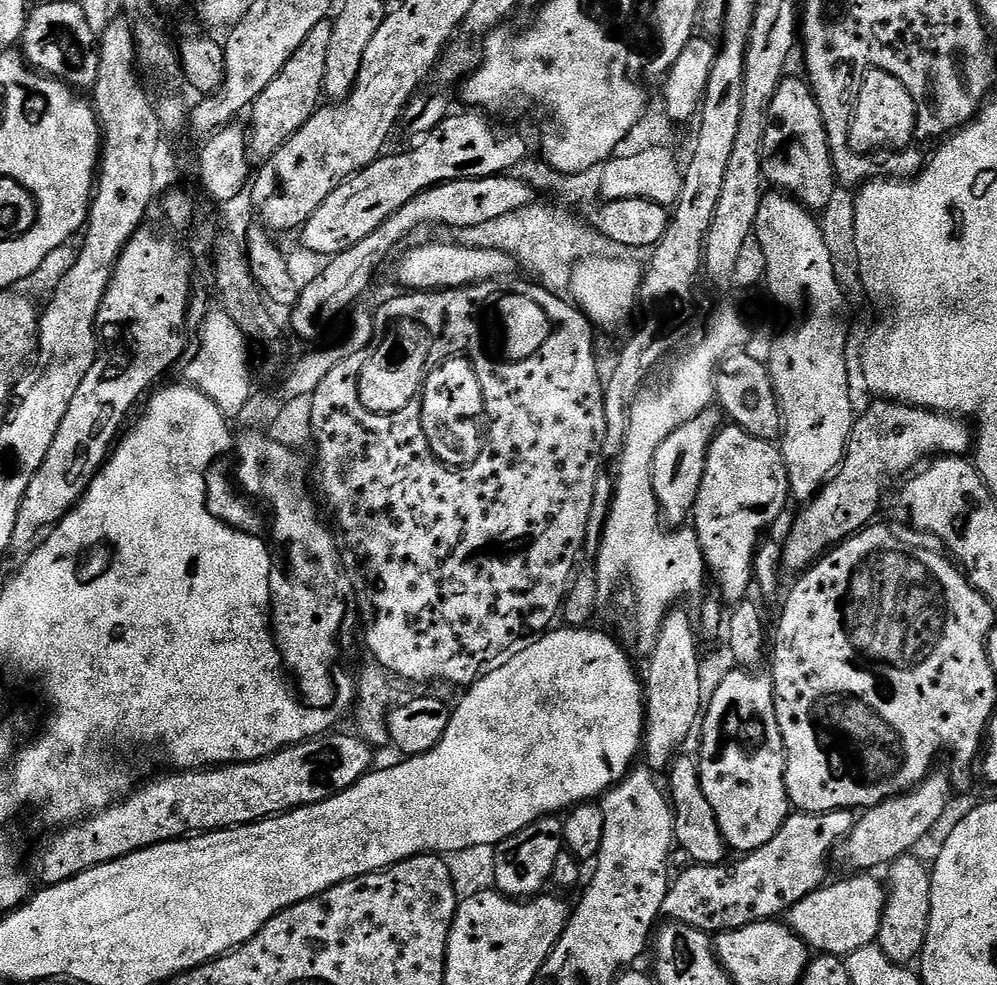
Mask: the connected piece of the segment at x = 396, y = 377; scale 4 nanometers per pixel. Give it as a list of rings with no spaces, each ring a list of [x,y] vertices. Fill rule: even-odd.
[[[410,320],[395,321],[374,354],[361,365],[359,401],[369,415],[403,413],[423,389],[434,339],[429,331]]]

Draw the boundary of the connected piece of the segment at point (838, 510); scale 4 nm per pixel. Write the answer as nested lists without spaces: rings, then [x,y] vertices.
[[[883,398],[872,403],[876,404],[870,405],[861,416],[859,413],[855,417],[848,449],[836,475],[821,488],[816,497],[801,507],[804,509],[801,510],[788,541],[783,541],[785,569],[807,570],[825,552],[835,548],[849,536],[855,536],[861,528],[869,527],[880,508],[884,487],[891,480],[899,481],[907,477],[929,458],[964,458],[973,451],[974,432],[973,429],[972,432],[968,429],[967,419]]]

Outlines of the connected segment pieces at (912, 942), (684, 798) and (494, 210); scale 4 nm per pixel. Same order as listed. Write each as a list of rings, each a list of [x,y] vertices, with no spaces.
[[[909,854],[895,860],[887,869],[886,891],[888,901],[884,903],[884,913],[876,944],[890,958],[890,962],[911,965],[919,961],[920,952],[926,942],[926,930],[930,926],[930,890],[932,873],[929,865],[923,864],[916,854]]]
[[[677,755],[672,761],[672,767],[666,773],[666,792],[672,805],[674,818],[675,843],[689,856],[692,864],[722,864],[730,849],[720,834],[720,827],[714,818],[714,810],[700,788],[700,765],[697,757]]]
[[[501,174],[499,176],[487,176],[477,180],[451,180],[445,184],[435,184],[432,188],[427,188],[422,194],[418,194],[402,210],[390,214],[374,234],[366,234],[358,246],[350,246],[350,250],[342,250],[337,256],[331,257],[328,265],[314,282],[305,288],[300,289],[300,297],[296,299],[294,307],[291,309],[292,328],[304,340],[316,340],[324,332],[324,327],[331,322],[335,316],[340,316],[344,311],[351,309],[356,303],[355,300],[367,290],[372,284],[372,275],[384,264],[384,259],[396,248],[396,243],[404,242],[412,231],[426,226],[436,226],[436,224],[445,224],[448,230],[460,227],[479,226],[482,222],[488,222],[490,219],[500,218],[511,212],[522,210],[529,207],[534,200],[533,189],[520,180],[515,180],[510,174]]]

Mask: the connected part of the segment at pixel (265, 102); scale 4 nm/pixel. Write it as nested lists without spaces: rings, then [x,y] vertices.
[[[331,19],[318,22],[298,50],[290,55],[290,60],[282,66],[274,80],[253,101],[250,107],[252,128],[248,132],[248,150],[253,161],[271,160],[278,149],[287,140],[294,138],[294,134],[298,134],[298,130],[302,130],[316,109],[321,107],[326,78],[326,53],[333,34]]]

